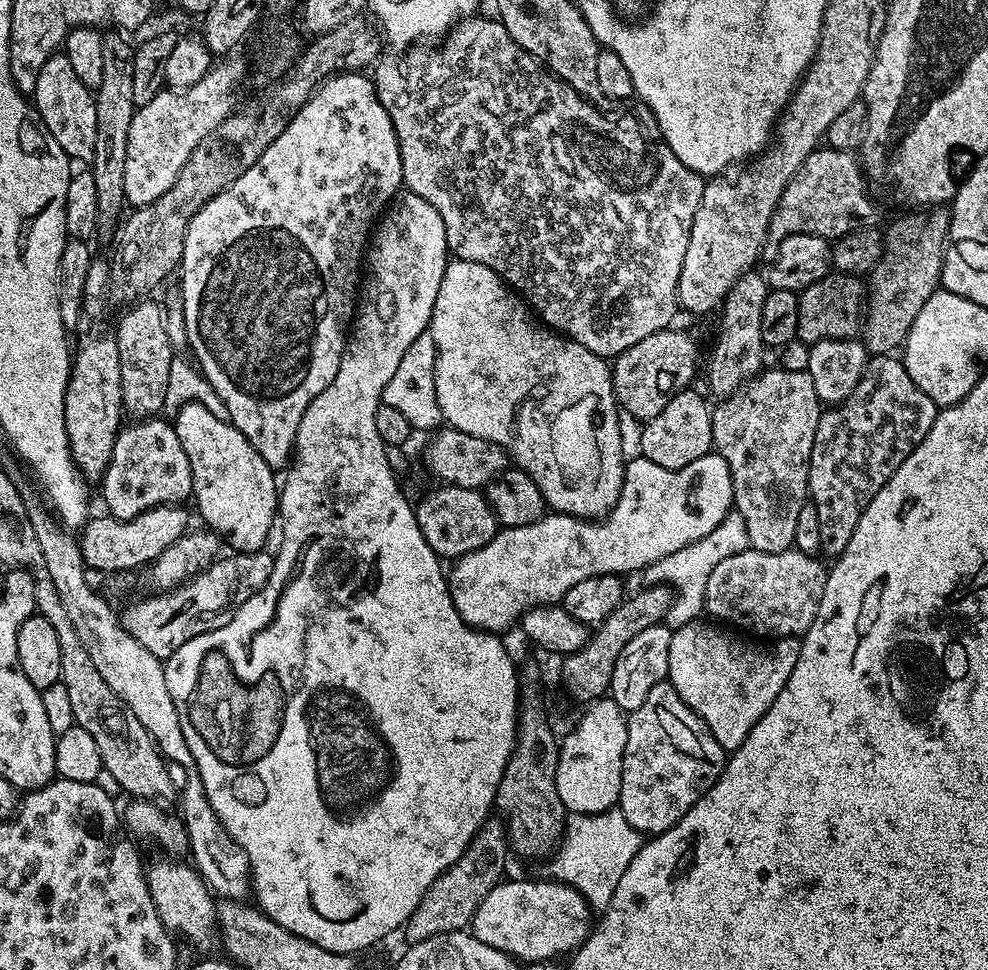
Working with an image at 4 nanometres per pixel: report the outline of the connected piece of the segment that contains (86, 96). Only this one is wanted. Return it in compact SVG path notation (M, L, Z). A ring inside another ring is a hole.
M63 54L51 56L38 70L34 90L30 93L36 112L40 115L43 131L49 132L62 146L69 160L90 162L94 158L94 141L98 139L98 114L93 89L82 86L78 74L70 66L70 58Z

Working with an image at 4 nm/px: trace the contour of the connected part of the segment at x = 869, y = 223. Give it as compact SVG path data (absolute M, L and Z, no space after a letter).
M827 146L817 148L794 174L773 212L763 259L771 262L778 254L781 242L790 238L790 234L839 238L859 228L873 227L880 216L880 208L872 201L868 188L870 181L856 152L843 152Z

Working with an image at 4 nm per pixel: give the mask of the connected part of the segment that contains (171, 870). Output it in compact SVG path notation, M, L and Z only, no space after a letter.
M160 858L146 868L150 898L158 910L158 918L162 918L164 927L169 933L181 932L200 954L208 954L212 947L218 944L218 929L216 926L216 905L214 893L205 884L191 863L181 862L176 858Z

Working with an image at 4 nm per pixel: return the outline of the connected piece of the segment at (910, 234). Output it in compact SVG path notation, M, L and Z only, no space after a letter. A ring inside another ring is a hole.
M924 206L900 216L884 232L884 253L866 280L866 311L862 339L872 356L887 356L903 349L914 318L926 306L926 298L941 287L944 249L952 213L944 206Z

